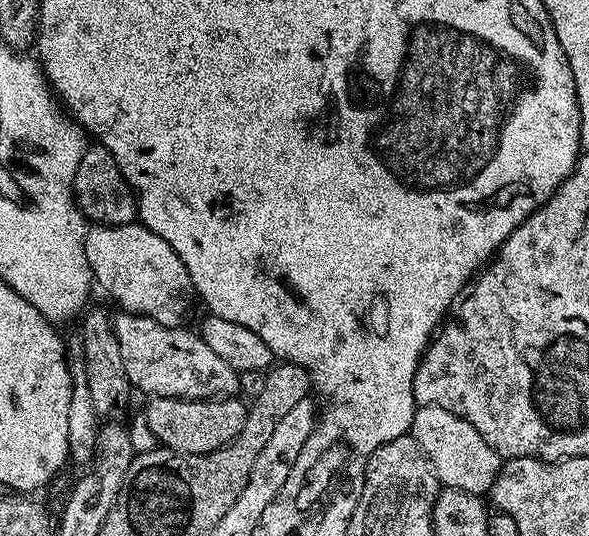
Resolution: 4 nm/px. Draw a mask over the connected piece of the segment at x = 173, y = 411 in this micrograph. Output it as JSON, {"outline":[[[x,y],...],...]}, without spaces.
{"outline":[[[238,396],[205,401],[186,401],[183,397],[151,397],[147,405],[147,429],[164,449],[178,453],[211,453],[228,445],[245,427],[247,405]]]}

